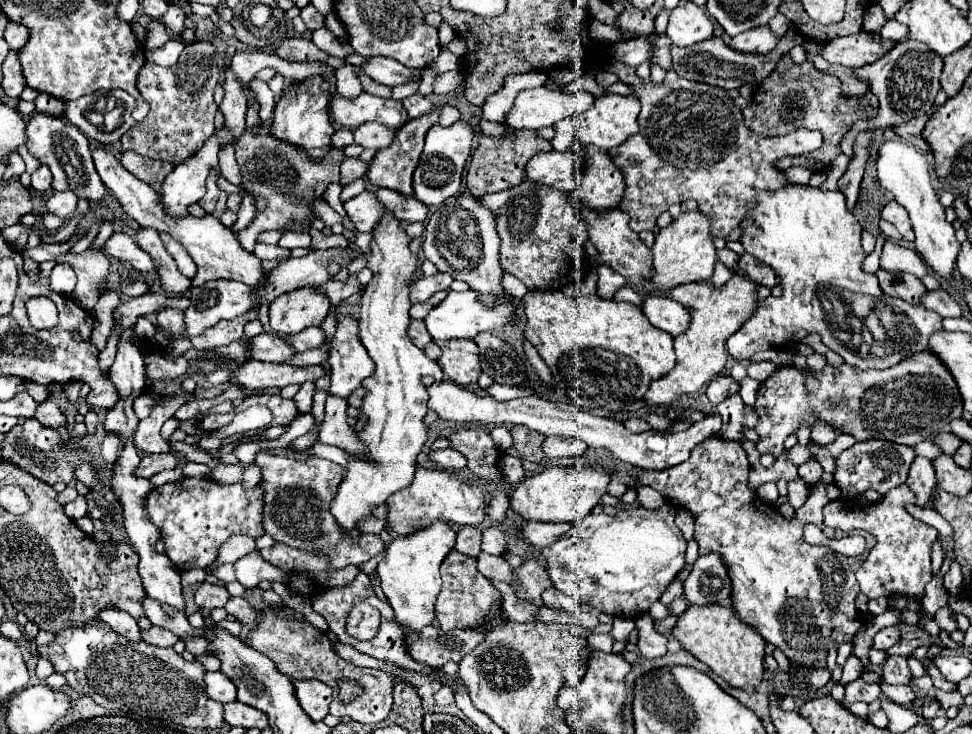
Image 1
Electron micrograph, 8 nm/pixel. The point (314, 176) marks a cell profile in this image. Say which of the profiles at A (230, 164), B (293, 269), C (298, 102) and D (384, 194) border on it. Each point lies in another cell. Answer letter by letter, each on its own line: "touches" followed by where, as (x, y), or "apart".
A: touches (238, 166)
B: touches (330, 247)
C: touches (297, 145)
D: apart

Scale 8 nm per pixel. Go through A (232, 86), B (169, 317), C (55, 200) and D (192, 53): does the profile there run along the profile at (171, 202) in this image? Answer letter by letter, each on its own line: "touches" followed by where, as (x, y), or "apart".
A: touches (229, 133)
B: apart
C: apart
D: touches (195, 154)

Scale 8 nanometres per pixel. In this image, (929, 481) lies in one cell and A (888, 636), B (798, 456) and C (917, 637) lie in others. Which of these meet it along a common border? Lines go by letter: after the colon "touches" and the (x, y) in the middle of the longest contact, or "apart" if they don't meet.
A: apart
B: apart
C: apart

